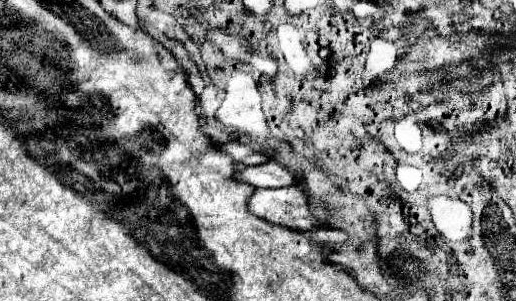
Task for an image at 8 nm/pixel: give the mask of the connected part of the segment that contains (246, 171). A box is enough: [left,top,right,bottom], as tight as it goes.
[232,161,294,187]

